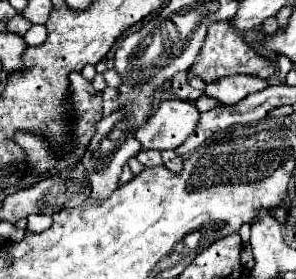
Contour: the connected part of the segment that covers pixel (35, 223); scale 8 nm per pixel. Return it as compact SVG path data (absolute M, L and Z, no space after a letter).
M30 214L26 220L28 220L26 230L30 230L30 232L42 232L44 228L48 228L52 224L52 218L46 214Z

